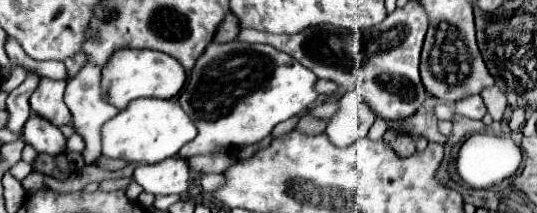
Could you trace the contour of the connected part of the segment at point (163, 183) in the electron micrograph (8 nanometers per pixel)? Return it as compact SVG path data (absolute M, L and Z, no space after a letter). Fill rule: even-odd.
M167 159L155 165L139 165L133 179L147 191L155 195L185 193L189 187L189 167L187 161Z

